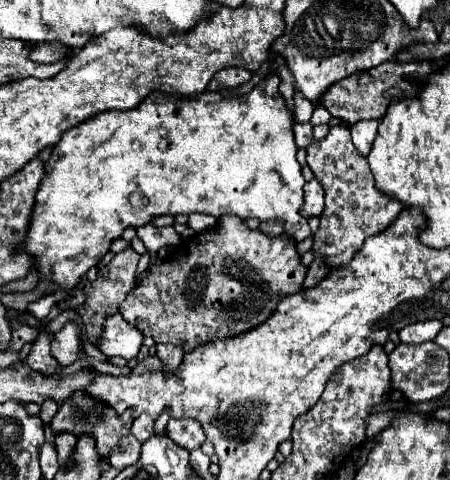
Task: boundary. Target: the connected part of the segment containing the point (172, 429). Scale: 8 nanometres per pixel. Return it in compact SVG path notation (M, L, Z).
M172 418L168 422L166 434L182 448L196 450L206 440L202 424L196 418Z

